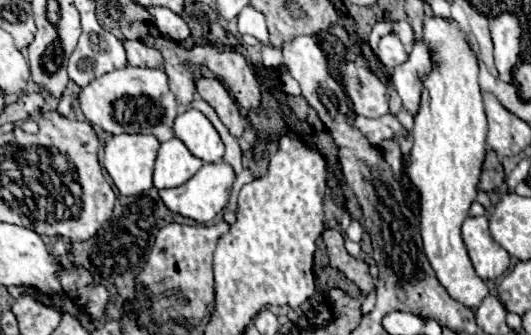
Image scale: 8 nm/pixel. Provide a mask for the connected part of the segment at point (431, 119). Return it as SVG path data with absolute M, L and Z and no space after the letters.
M425 18L423 40L433 50L435 70L427 74L423 82L421 108L411 132L415 144L409 154L407 174L421 196L421 238L425 256L449 296L475 310L489 290L469 260L461 238L461 224L477 198L477 184L487 152L487 118L477 84L479 68L475 52L457 22Z

